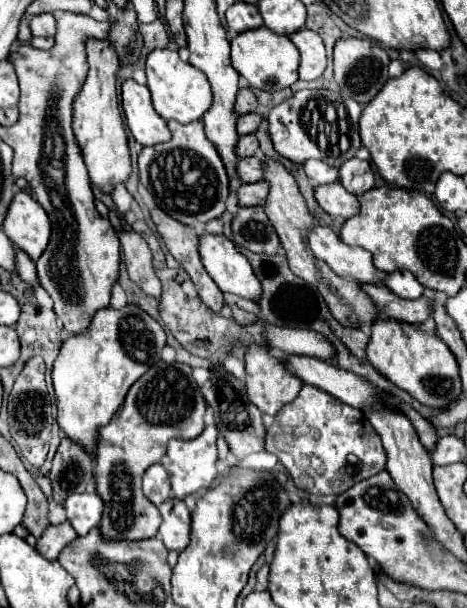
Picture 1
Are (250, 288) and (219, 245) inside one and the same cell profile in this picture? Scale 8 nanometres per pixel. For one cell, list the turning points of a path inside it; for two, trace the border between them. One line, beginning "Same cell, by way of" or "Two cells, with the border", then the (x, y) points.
Same cell, by way of (241, 272), (232, 262)

